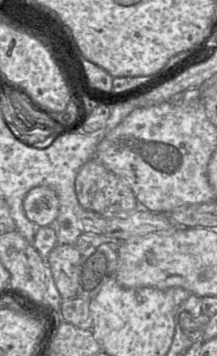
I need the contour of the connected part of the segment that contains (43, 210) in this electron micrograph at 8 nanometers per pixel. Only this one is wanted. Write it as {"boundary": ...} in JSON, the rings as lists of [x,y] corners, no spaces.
{"boundary":[[[36,186],[24,197],[23,209],[27,218],[37,226],[53,226],[59,212],[59,199],[52,188]]]}

